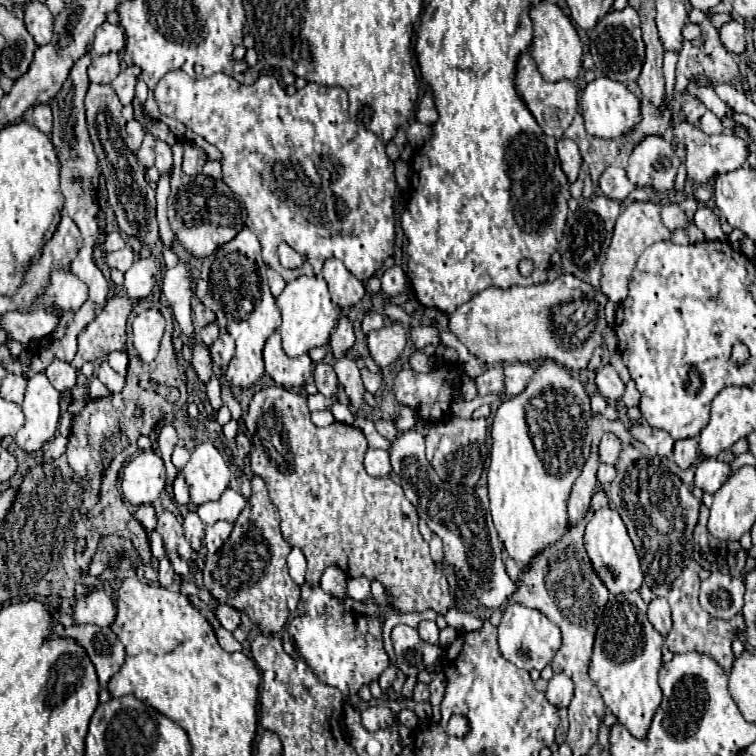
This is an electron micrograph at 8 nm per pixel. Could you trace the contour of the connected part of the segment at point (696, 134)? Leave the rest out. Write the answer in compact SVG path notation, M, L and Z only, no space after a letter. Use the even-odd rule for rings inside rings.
M681 122L681 124L675 126L673 136L675 136L675 140L683 140L685 148L687 148L687 164L685 164L687 166L687 176L691 180L699 182L699 184L711 180L717 174L741 168L747 162L747 156L749 156L747 138L741 136L741 134L727 132L727 134L719 134L719 136L707 136L697 126L693 126L689 122Z

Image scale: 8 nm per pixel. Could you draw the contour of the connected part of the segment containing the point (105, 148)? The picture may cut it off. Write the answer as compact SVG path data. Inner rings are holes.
M91 84L85 96L85 108L87 108L87 124L89 124L89 136L95 146L95 154L99 158L101 172L107 182L107 194L109 204L115 212L117 224L121 228L123 236L137 238L145 248L153 248L159 244L159 226L155 218L155 190L145 180L145 168L137 164L137 158L131 150L125 146L123 130L125 130L125 118L121 118L121 102L115 94L115 90L109 84Z

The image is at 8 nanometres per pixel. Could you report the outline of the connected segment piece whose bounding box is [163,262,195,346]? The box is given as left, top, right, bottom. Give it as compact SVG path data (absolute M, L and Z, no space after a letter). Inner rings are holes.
M179 262L175 268L165 270L163 276L163 294L173 310L175 320L179 322L183 334L187 336L187 344L195 344L195 332L191 324L191 278L187 274L187 268Z

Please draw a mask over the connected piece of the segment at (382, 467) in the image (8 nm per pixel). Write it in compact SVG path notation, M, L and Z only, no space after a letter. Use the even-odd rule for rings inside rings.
M369 448L365 454L365 468L369 476L389 476L391 474L389 454L385 450Z

